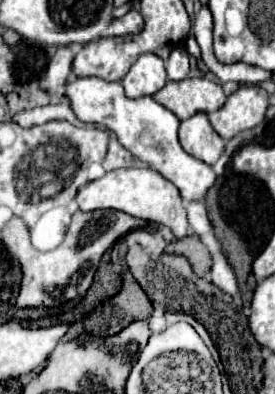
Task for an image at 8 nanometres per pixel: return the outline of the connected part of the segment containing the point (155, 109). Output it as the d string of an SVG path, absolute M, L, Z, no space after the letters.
M75 77L67 83L67 99L71 103L73 113L79 121L97 123L111 129L119 143L129 149L137 159L149 163L155 171L159 171L165 179L175 183L181 197L191 201L205 201L207 191L215 185L217 173L211 165L195 159L193 155L185 153L179 139L179 117L171 113L167 107L157 103L153 97L139 97L127 99L123 93L123 85L119 81L111 83L99 77Z

